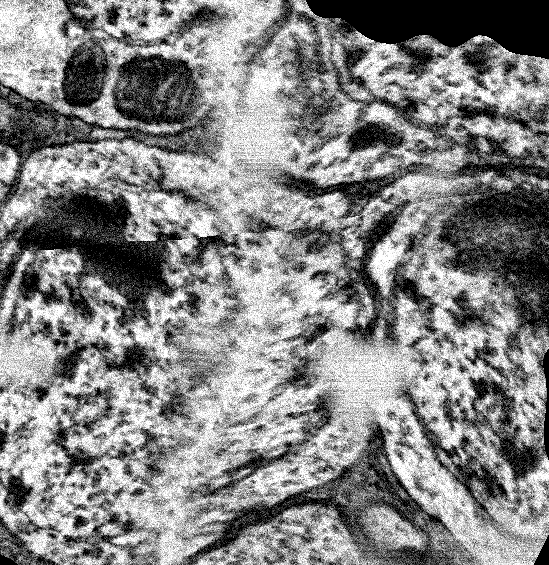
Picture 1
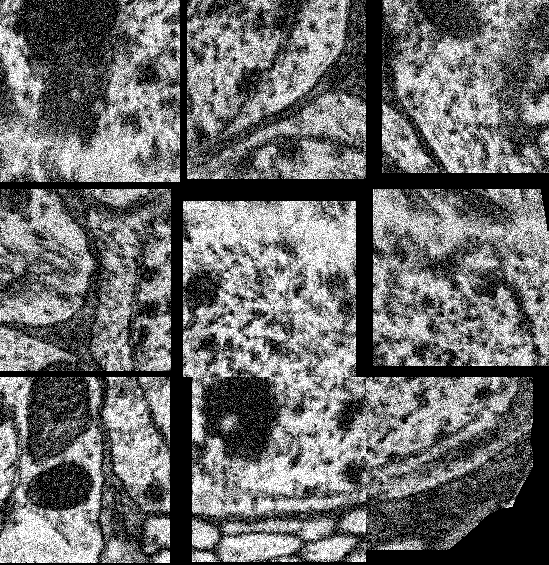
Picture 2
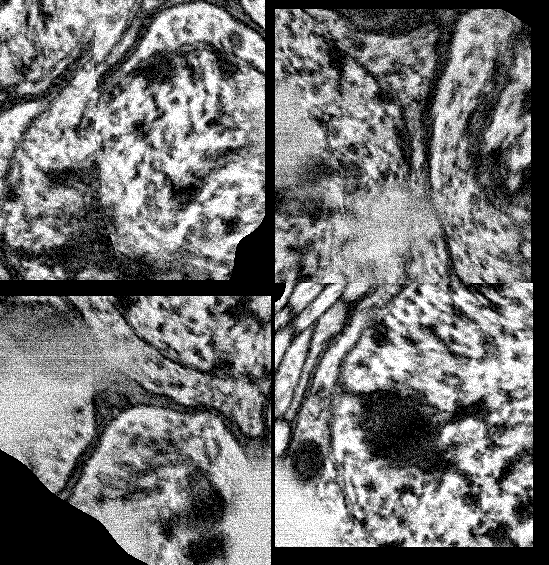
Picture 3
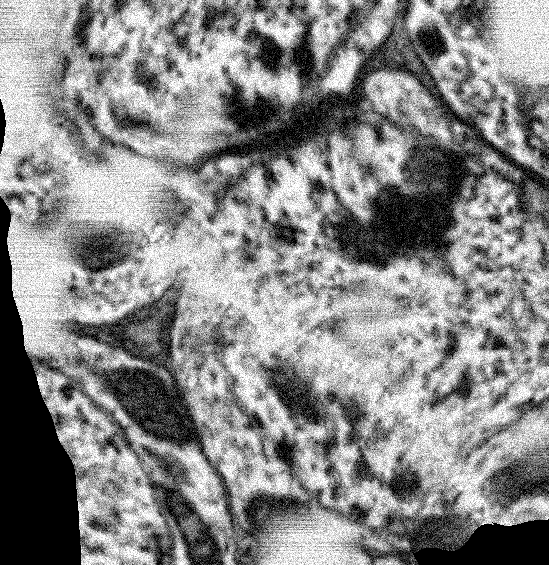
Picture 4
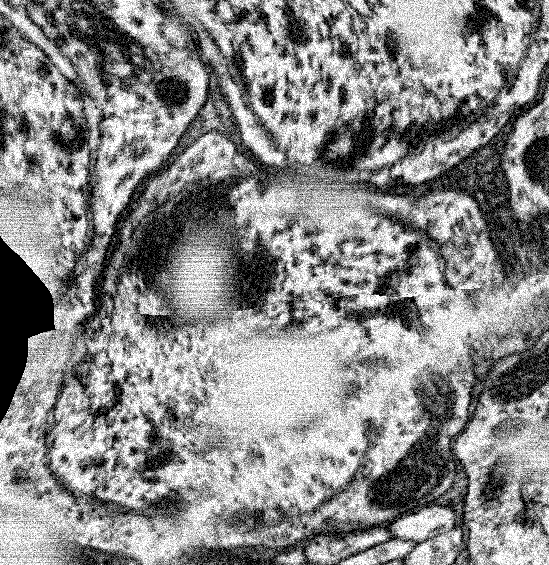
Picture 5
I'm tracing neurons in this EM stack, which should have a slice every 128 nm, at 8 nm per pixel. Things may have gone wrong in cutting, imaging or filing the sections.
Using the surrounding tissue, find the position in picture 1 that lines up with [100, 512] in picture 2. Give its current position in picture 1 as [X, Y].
[48, 105]

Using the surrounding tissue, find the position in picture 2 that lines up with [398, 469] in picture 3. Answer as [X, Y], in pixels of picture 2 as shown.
[216, 395]

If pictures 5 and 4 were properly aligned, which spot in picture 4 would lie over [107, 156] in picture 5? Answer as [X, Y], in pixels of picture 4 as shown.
[500, 102]

